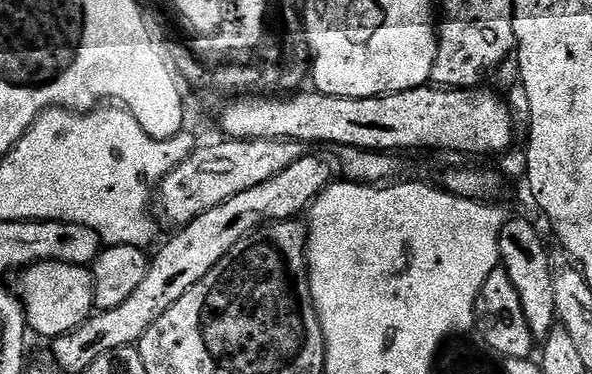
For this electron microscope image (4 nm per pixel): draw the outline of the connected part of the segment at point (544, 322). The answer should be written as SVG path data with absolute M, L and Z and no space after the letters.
M507 218L502 226L500 241L498 242L498 258L501 266L505 267L508 277L512 277L512 285L516 285L516 293L520 293L520 309L524 309L524 321L528 321L528 329L535 340L541 341L555 330L558 314L556 313L556 293L552 293L552 258L546 252L546 243L538 236L538 231L526 219Z

